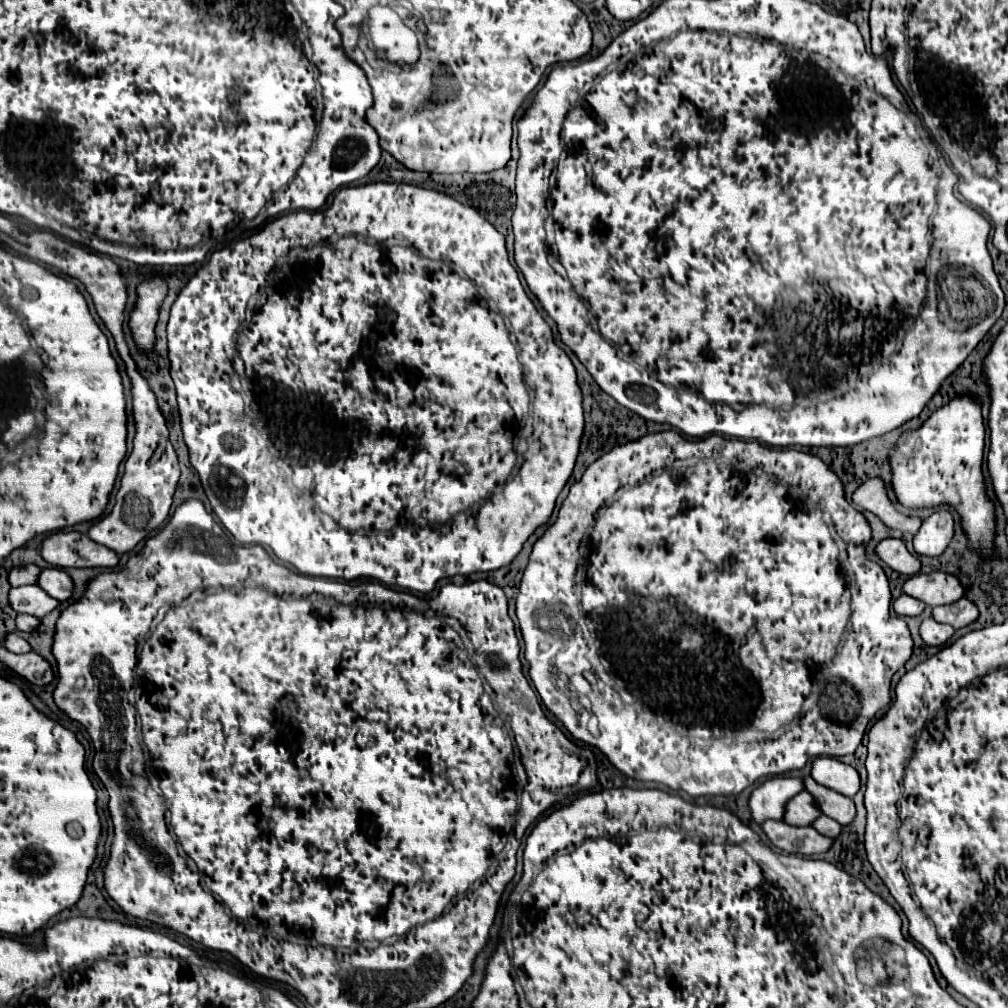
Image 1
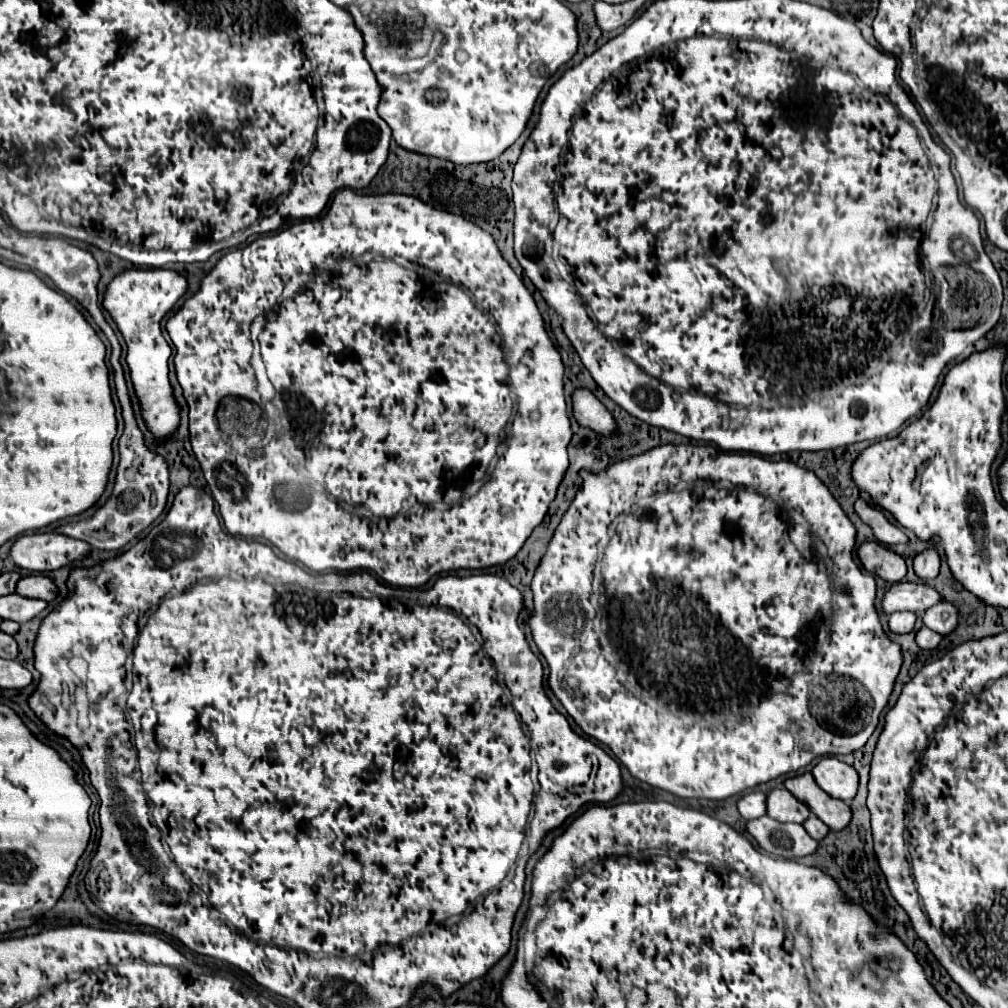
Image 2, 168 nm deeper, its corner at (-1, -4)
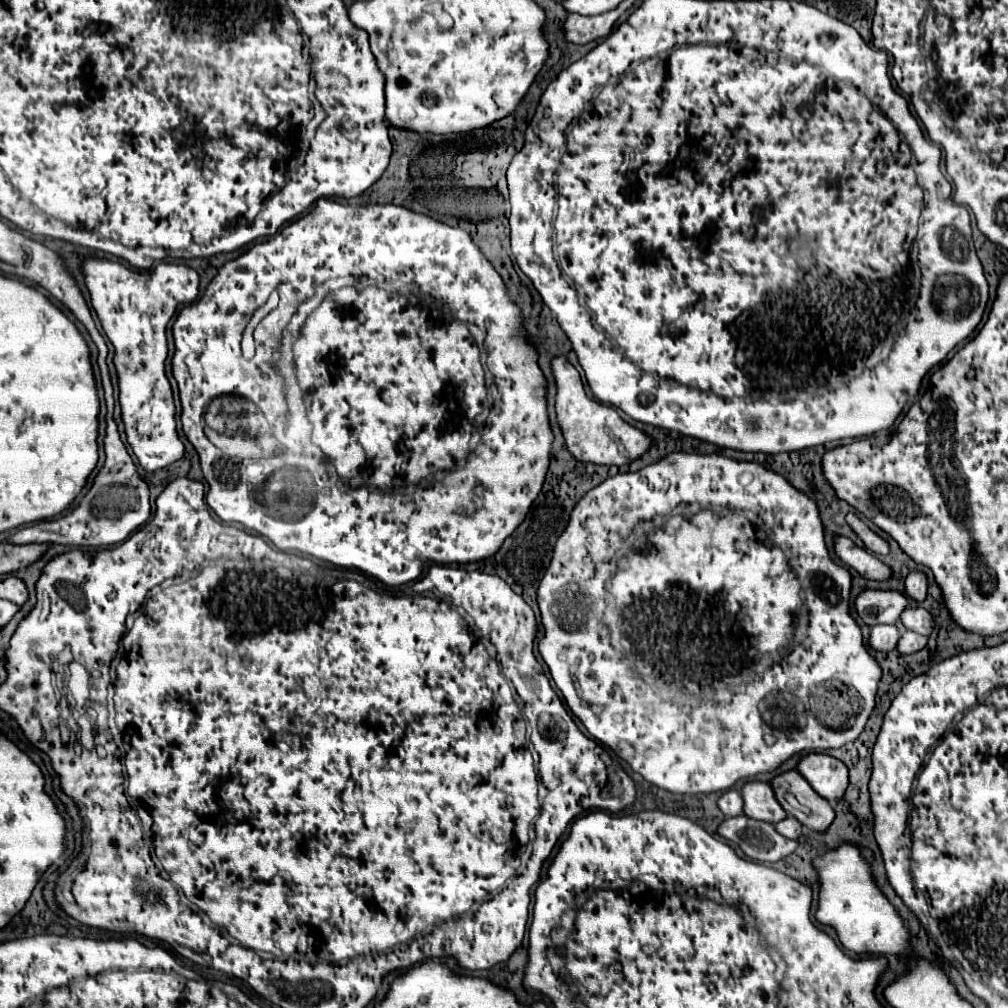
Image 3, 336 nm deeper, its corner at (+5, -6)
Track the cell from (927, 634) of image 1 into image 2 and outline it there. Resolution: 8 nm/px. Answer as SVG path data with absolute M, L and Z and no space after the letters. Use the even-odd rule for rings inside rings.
M925 626L915 634L915 642L917 642L919 648L923 648L923 650L933 650L933 648L937 648L937 644L939 644L941 640L943 640L941 634L937 634L937 632L933 632L933 630L925 628Z

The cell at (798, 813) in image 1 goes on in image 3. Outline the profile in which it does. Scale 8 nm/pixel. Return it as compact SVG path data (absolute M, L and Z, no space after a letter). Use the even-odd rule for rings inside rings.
M749 782L743 786L741 796L745 800L745 816L753 820L763 820L769 824L777 824L785 820L785 810L777 802L773 788L767 782Z

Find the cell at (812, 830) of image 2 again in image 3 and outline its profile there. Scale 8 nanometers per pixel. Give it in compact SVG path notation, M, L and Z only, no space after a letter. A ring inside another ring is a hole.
M789 816L789 818L785 818L783 822L775 824L775 828L781 830L781 834L783 834L785 838L795 838L795 840L801 836L801 830L803 830L801 822L797 822L797 818L793 818L793 816Z

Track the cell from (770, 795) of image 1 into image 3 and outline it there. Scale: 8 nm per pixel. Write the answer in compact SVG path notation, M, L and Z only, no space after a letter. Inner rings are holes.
M735 790L725 792L725 794L719 798L717 806L721 808L721 812L723 812L727 818L731 818L731 816L741 816L741 814L743 814L743 798L741 798L741 794L735 792Z

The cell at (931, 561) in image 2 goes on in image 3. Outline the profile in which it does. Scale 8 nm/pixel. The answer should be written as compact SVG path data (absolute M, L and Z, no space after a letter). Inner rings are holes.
M911 572L905 578L905 590L913 600L925 600L927 596L927 576L923 572Z

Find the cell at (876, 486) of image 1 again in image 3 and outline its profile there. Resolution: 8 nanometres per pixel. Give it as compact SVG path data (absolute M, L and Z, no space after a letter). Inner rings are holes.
M855 512L847 514L847 524L855 530L855 534L863 540L867 550L871 550L873 554L887 554L889 552L889 542L883 540L879 534L875 534L865 522L861 522L861 518L857 518Z

